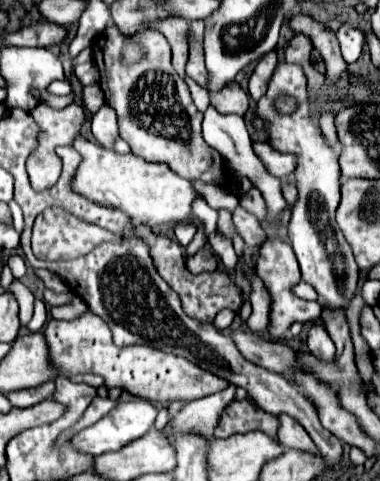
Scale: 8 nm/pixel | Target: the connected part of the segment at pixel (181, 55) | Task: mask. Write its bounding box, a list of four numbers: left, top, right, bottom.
[152,17,189,78]

